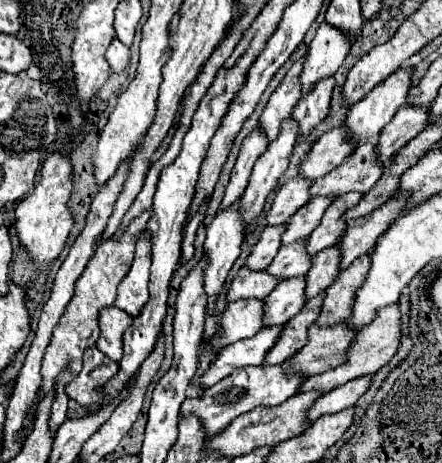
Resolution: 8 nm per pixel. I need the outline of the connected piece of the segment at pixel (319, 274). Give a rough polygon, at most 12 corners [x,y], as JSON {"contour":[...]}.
{"contour":[[337,245],[317,253],[307,273],[307,299],[341,273]]}

